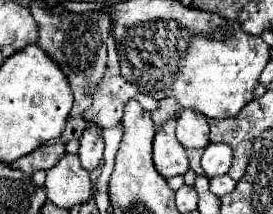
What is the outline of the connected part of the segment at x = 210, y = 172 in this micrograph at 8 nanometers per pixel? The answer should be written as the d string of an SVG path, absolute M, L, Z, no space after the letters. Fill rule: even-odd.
M208 144L202 154L202 170L208 178L224 176L232 164L232 148L228 144Z

